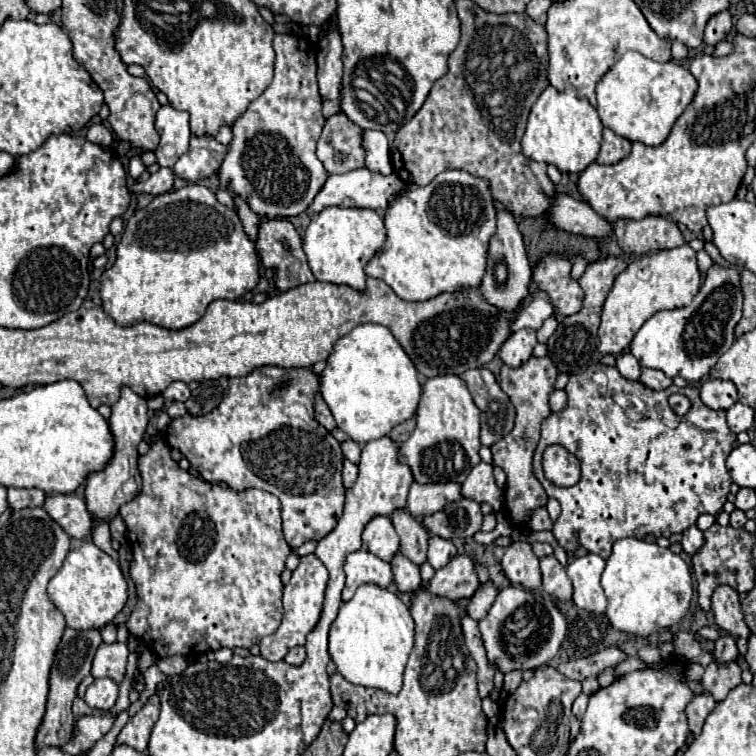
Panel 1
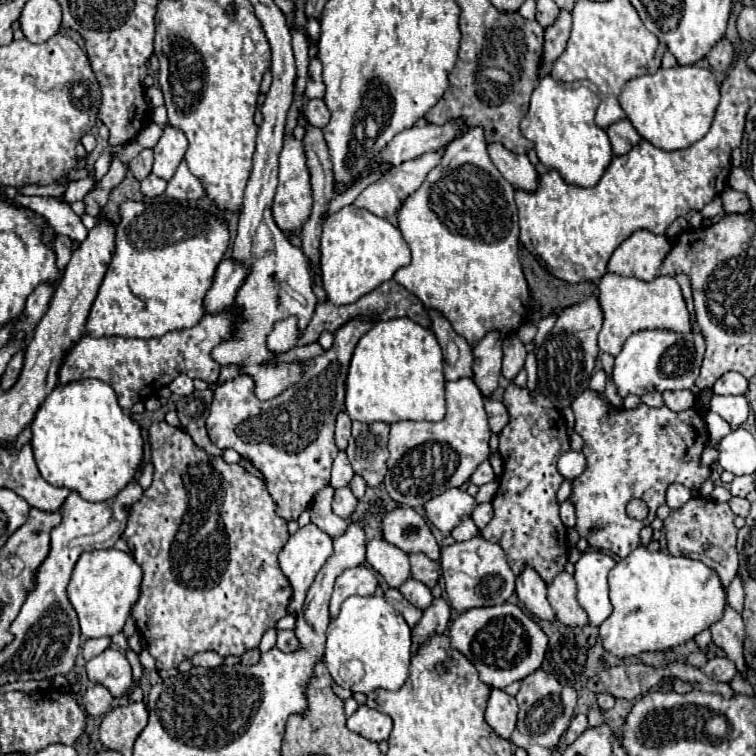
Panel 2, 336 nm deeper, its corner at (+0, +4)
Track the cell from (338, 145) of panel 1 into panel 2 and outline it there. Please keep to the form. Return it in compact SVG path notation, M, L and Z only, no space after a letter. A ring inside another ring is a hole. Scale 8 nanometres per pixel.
M324 100L306 102L306 120L316 128L324 128L330 122L330 110L326 108Z

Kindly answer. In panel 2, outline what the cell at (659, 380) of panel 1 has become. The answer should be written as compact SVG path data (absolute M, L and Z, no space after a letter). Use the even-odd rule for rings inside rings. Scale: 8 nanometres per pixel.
M674 390L674 392L662 392L662 398L664 398L664 404L674 410L674 412L680 412L680 410L686 410L694 404L694 394L690 390Z

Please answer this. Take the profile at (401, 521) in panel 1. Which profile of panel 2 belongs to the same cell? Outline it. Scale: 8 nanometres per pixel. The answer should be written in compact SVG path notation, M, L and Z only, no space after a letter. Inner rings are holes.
M418 552L418 554L410 554L410 566L412 566L412 578L424 582L426 586L434 586L440 578L438 572L438 562L430 560L426 554Z

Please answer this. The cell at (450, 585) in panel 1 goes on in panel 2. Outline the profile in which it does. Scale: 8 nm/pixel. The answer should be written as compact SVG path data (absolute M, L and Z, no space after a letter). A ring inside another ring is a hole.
M434 598L432 604L424 610L422 620L418 622L418 626L412 630L412 650L418 648L418 642L422 642L422 638L428 638L430 634L442 634L448 630L448 622L450 622L450 604L444 598Z

